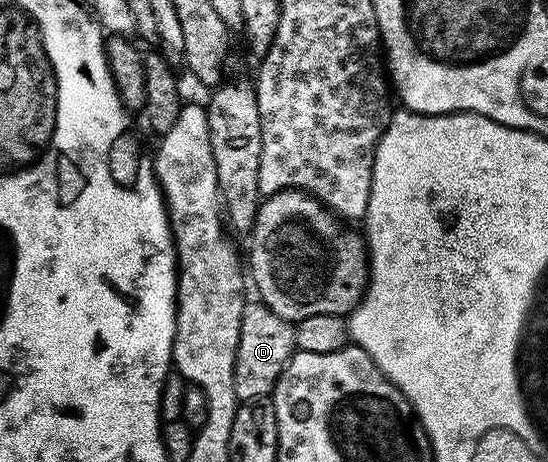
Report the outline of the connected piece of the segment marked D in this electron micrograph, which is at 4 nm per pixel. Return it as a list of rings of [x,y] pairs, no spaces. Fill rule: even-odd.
[[[259,300],[245,301],[234,364],[234,392],[237,399],[241,403],[267,399],[295,350],[296,331],[293,323],[278,316]]]

